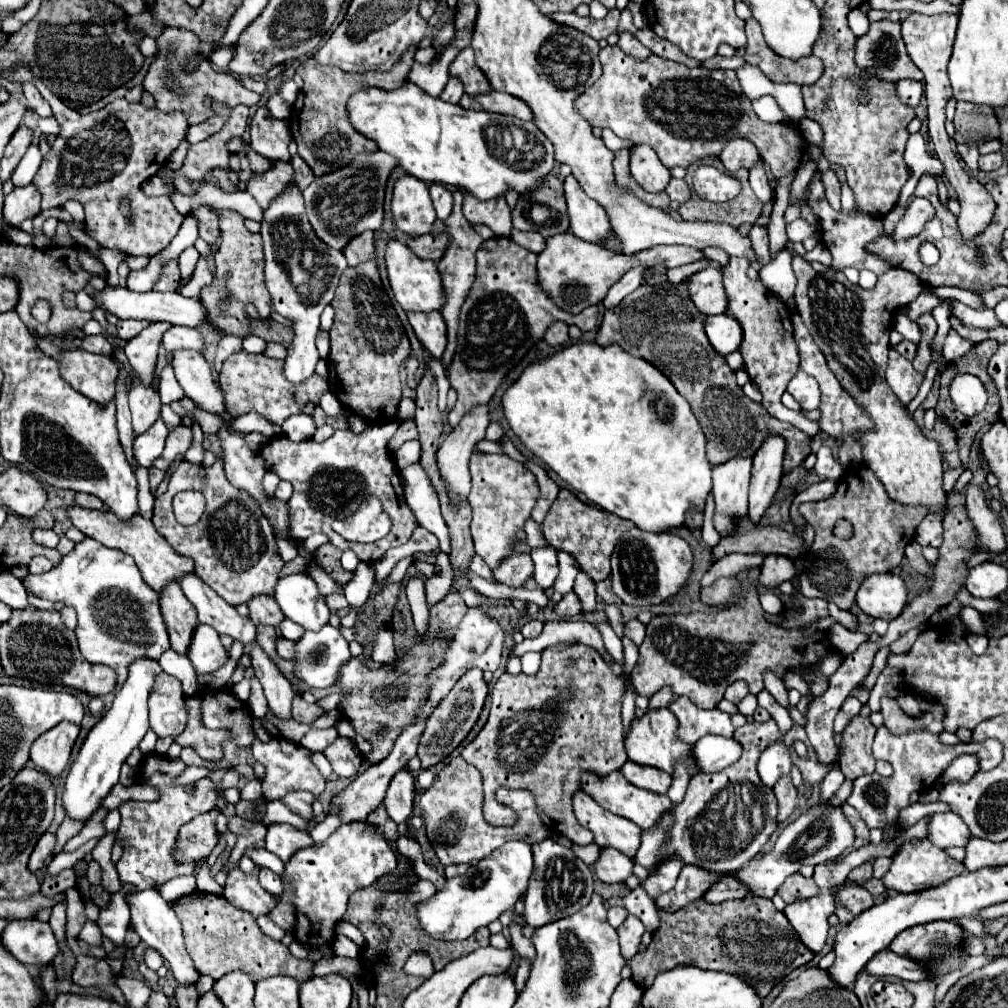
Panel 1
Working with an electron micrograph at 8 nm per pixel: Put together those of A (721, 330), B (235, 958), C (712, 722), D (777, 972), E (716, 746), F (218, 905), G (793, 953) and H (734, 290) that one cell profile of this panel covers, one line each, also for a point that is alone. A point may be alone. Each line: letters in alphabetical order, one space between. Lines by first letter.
A
B F
C
D G
E
H

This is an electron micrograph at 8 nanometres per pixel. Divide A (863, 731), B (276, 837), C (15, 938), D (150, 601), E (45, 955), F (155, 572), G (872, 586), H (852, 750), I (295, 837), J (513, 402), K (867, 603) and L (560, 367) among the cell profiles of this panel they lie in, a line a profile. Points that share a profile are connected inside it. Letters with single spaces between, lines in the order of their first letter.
A H
B I
C E
D
F
G K
J L

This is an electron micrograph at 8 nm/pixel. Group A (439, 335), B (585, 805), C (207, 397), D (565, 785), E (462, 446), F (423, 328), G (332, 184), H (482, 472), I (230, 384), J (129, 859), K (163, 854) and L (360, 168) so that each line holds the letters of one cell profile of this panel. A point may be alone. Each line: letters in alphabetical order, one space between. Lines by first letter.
A F
B
C
D
E
G L
H
I
J K

